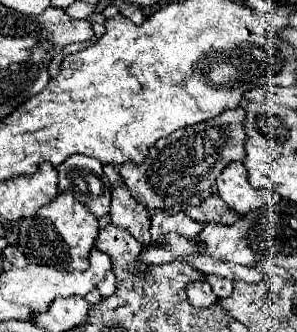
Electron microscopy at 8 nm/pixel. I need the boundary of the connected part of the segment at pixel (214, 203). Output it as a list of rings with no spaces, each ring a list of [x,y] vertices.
[[[212,195],[208,199],[204,199],[200,205],[196,207],[184,207],[184,213],[200,223],[222,223],[222,225],[232,225],[234,221],[238,221],[240,217],[218,197]]]

